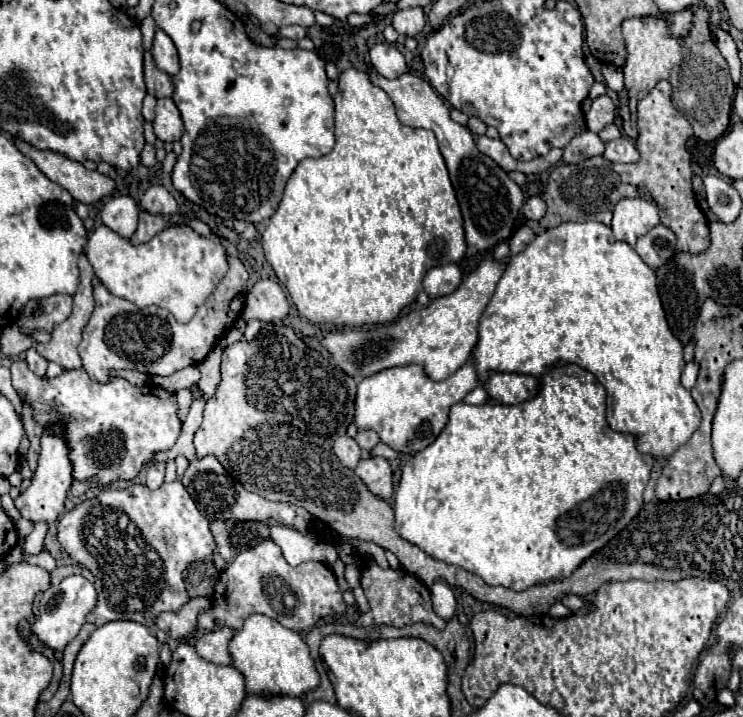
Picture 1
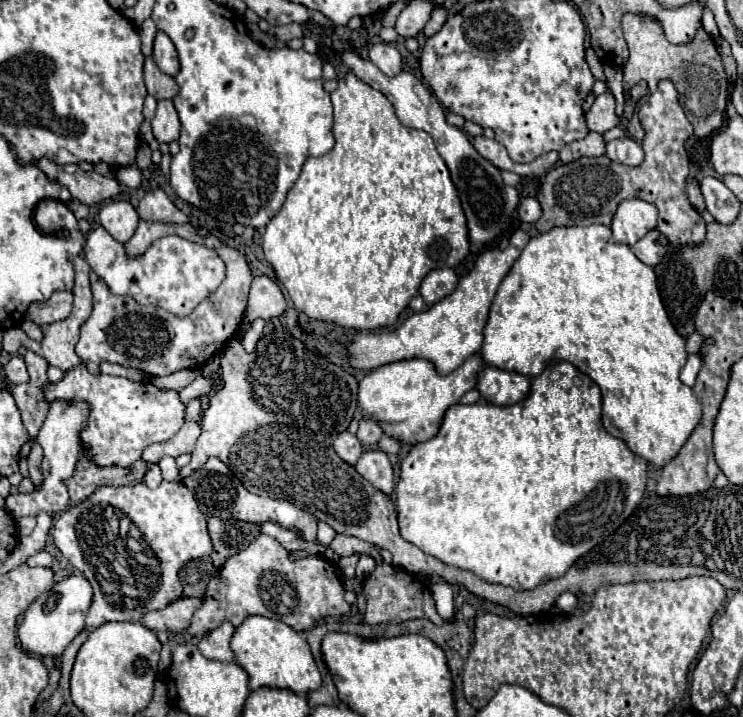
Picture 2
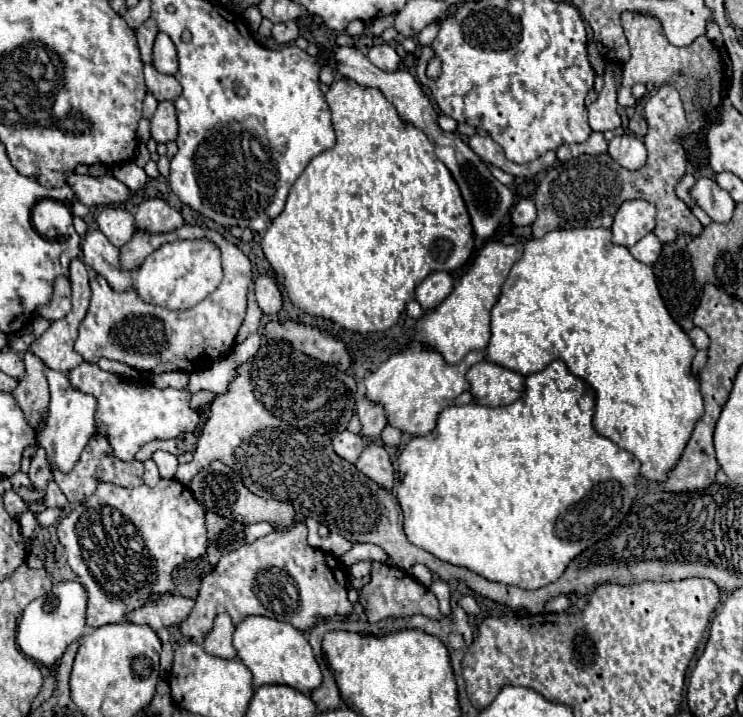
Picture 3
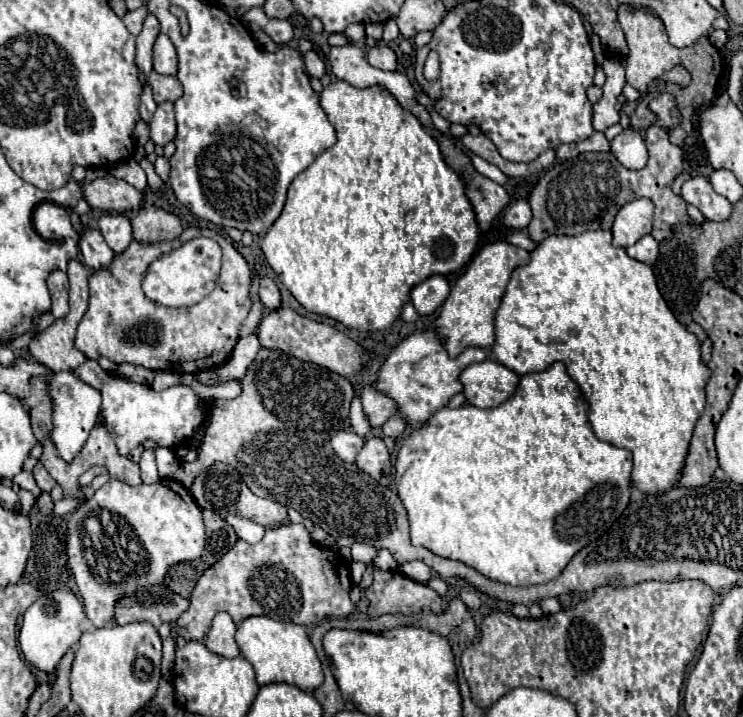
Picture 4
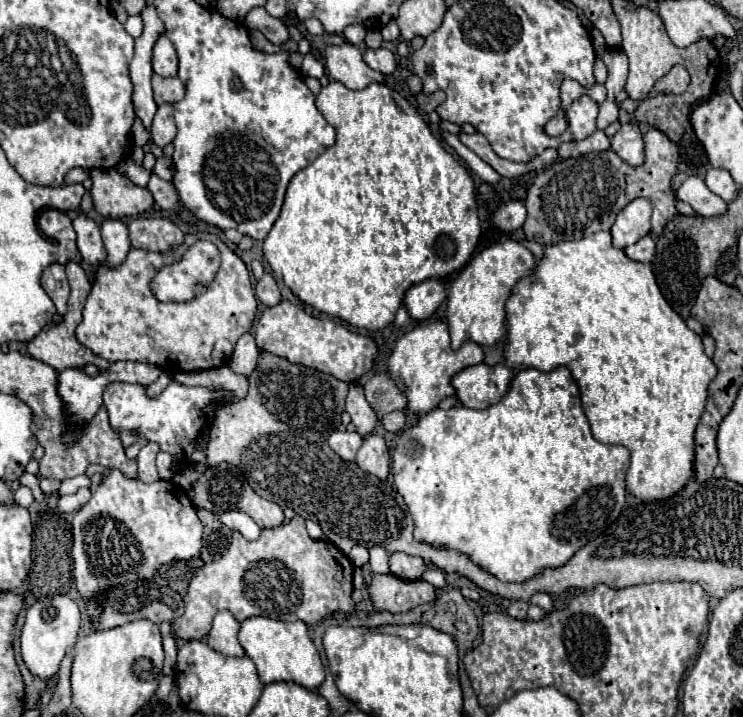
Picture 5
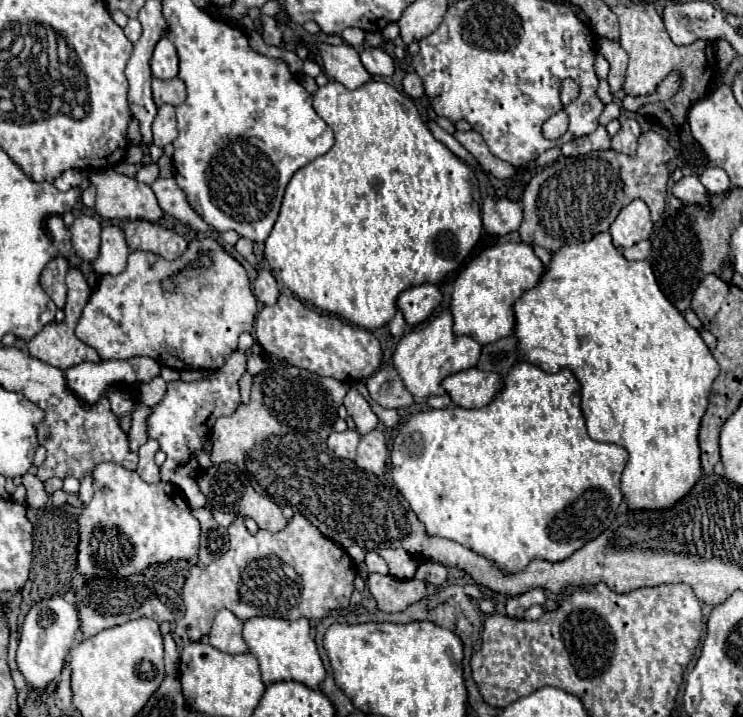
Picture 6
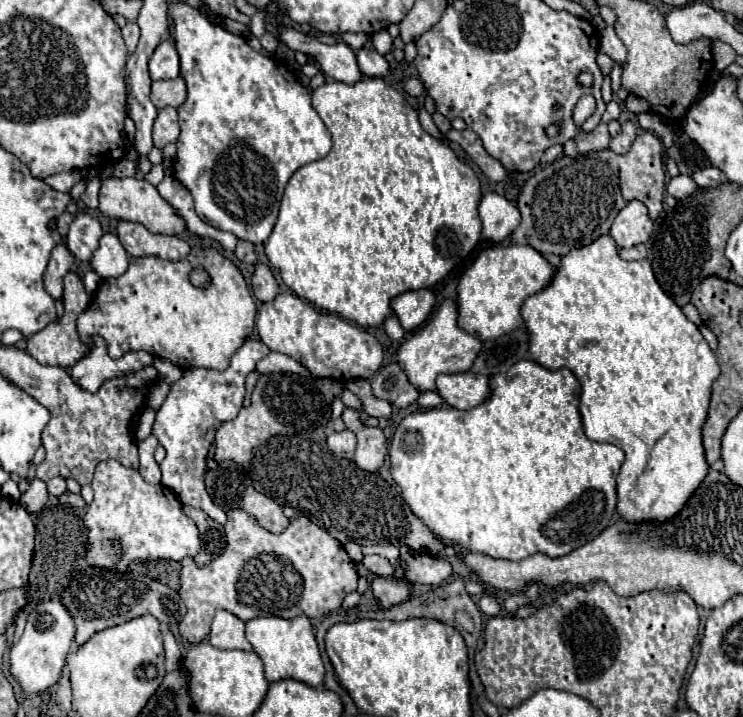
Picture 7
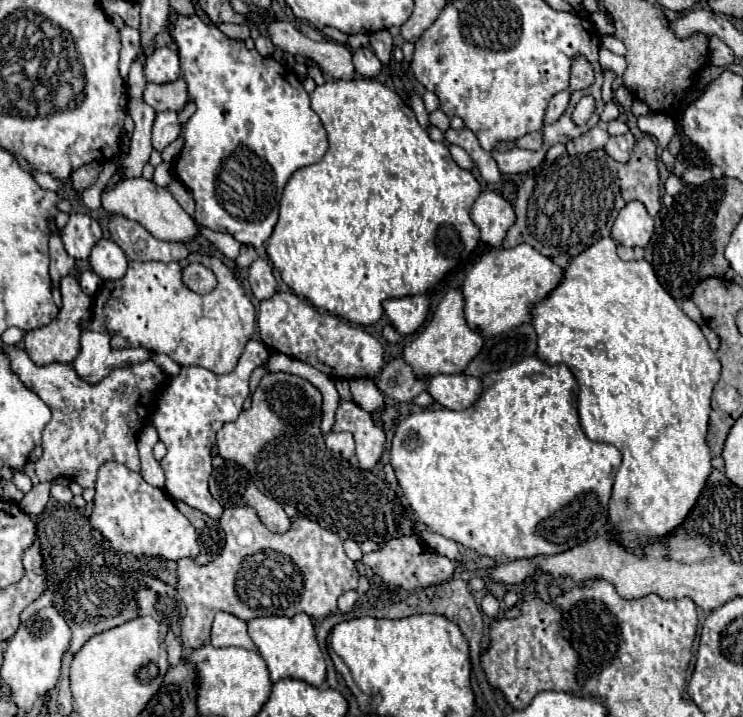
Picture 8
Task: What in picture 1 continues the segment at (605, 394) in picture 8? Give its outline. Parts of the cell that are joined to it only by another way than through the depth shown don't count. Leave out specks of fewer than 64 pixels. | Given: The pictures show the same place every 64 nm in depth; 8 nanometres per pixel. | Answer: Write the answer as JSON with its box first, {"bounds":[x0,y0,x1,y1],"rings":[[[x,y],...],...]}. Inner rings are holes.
{"bounds":[472,222,700,458],"rings":[[[600,222],[560,224],[538,234],[524,252],[510,258],[480,318],[478,344],[472,352],[472,360],[482,382],[488,378],[488,372],[542,376],[542,368],[558,364],[576,364],[592,372],[606,388],[608,426],[614,432],[634,436],[636,448],[654,458],[670,458],[700,426],[700,408],[690,390],[680,384],[680,374],[686,364],[684,344],[672,334],[666,322],[656,274],[632,246],[614,242],[610,226]]]}

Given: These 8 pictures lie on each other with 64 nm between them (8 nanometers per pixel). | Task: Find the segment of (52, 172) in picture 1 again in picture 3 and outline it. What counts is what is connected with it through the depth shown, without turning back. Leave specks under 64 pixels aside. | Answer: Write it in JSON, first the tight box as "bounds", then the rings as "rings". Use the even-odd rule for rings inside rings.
{"bounds":[68,174,132,206],"rings":[[[70,174],[68,184],[76,192],[78,200],[86,206],[114,206],[114,204],[126,204],[132,200],[132,192],[126,184],[116,180],[114,176],[80,176]]]}

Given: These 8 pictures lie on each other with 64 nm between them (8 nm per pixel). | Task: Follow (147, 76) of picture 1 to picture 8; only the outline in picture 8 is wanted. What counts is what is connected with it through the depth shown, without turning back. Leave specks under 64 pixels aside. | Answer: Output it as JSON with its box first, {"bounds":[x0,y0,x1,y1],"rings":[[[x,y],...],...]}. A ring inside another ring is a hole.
{"bounds":[142,78,188,112],"rings":[[[178,78],[168,84],[146,84],[142,98],[156,112],[164,112],[164,110],[182,112],[182,108],[188,102],[188,88],[184,78]]]}

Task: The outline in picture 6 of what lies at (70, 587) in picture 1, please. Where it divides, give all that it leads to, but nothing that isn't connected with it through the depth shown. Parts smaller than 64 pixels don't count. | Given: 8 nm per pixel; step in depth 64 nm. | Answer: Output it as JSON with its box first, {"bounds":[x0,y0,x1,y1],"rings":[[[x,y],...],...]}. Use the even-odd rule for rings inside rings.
{"bounds":[16,596,80,690],"rings":[[[62,596],[46,598],[30,608],[30,612],[24,618],[22,636],[16,650],[16,666],[30,688],[42,690],[60,676],[66,654],[74,642],[78,628],[80,622],[76,616],[76,608],[70,602],[66,602]]]}

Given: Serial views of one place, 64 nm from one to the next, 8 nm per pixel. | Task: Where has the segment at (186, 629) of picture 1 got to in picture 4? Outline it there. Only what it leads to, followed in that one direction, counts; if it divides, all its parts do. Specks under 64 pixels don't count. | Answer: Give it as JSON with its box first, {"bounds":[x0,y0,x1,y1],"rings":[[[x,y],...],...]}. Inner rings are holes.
{"bounds":[114,586,188,628],"rings":[[[164,586],[138,588],[132,594],[122,596],[114,608],[114,624],[150,622],[160,628],[162,622],[174,624],[188,608],[188,600],[174,594]]]}

